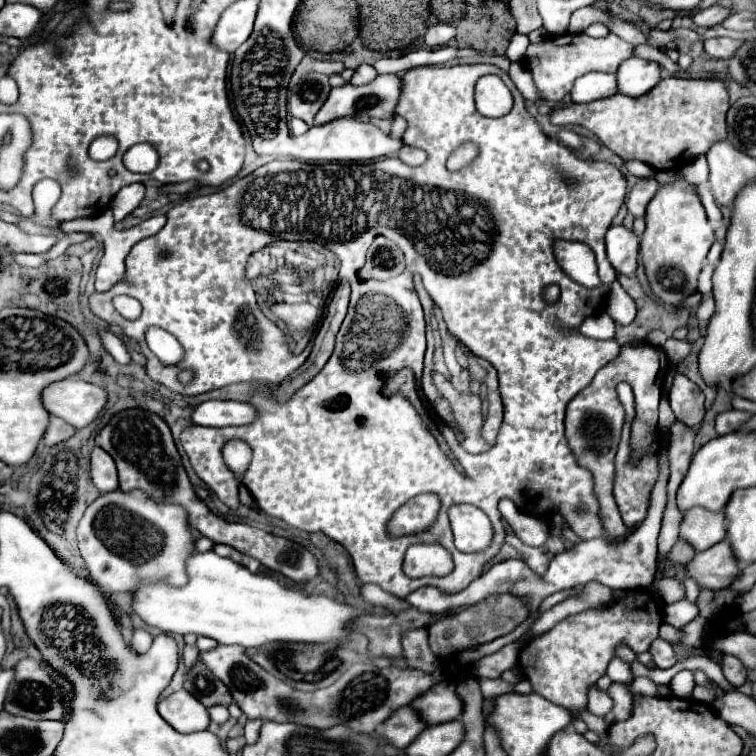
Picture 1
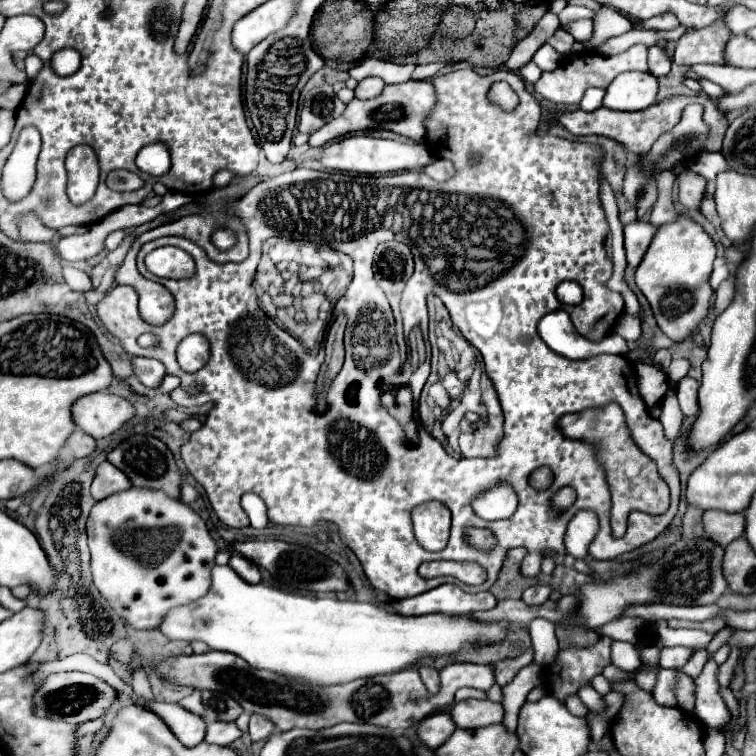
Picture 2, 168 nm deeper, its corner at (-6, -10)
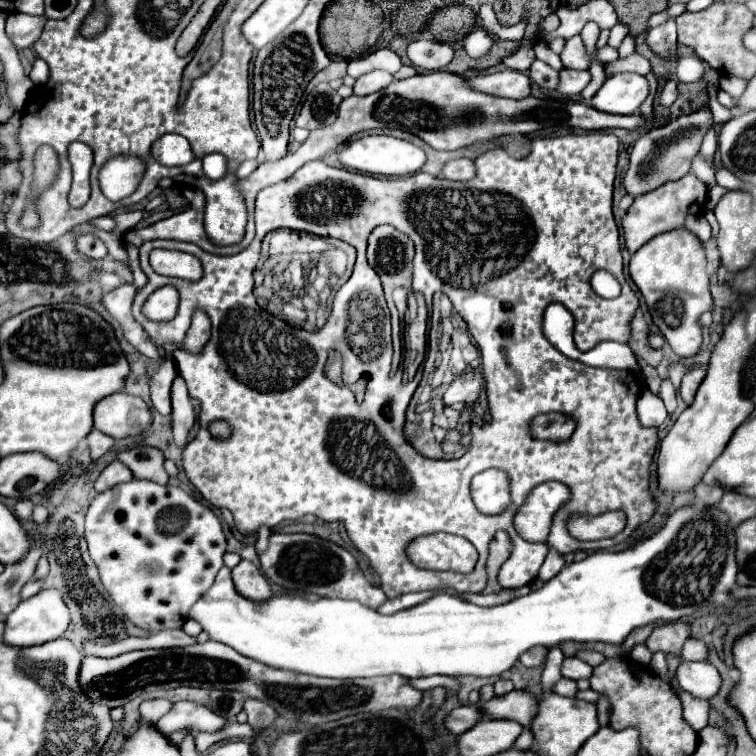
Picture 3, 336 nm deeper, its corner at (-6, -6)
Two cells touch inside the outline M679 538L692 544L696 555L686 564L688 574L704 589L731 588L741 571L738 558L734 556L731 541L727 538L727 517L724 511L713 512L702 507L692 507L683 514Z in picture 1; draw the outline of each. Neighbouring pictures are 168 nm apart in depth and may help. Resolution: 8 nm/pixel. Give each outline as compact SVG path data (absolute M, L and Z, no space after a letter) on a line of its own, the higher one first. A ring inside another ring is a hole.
M692 507L683 514L679 538L692 544L696 552L710 549L727 539L727 517L724 511L713 512L702 507Z
M728 538L710 549L696 552L686 566L688 574L702 588L712 591L731 588L741 571Z

